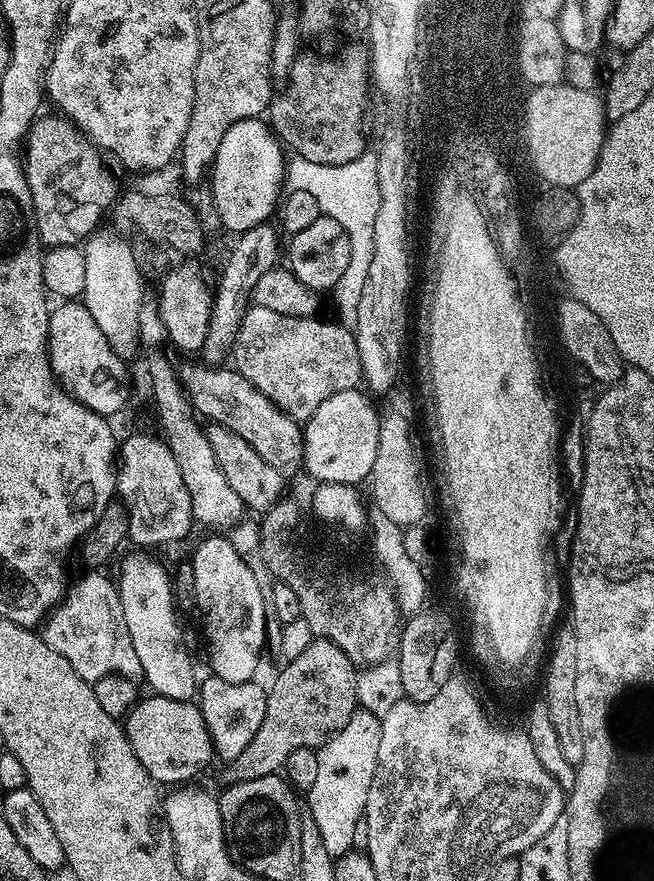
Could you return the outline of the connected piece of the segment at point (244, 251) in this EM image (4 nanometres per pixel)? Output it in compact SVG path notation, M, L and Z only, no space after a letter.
M265 222L241 233L235 240L228 262L220 276L218 286L213 293L210 326L206 342L200 354L205 363L213 366L221 365L230 355L236 342L237 332L241 328L242 318L248 311L254 286L266 271L277 267L278 256L282 254L282 240L271 223Z

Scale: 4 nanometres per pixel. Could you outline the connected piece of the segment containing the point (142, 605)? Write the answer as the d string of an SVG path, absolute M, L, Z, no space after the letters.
M136 550L133 556L128 556L124 560L124 565L120 568L120 580L118 579L118 587L120 590L120 601L122 602L122 618L126 618L126 630L130 630L130 642L134 642L134 650L140 659L140 670L143 679L148 679L148 684L153 693L158 696L165 696L166 698L174 698L175 700L192 700L198 692L198 675L192 669L192 660L188 657L188 644L184 641L184 632L180 629L180 620L176 617L176 596L172 593L172 580L168 577L168 572L159 564L158 561L144 550Z

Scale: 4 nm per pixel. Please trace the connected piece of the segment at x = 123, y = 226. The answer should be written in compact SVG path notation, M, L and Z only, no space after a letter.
M128 192L117 199L110 212L110 220L116 223L115 231L120 234L133 232L136 238L143 238L156 246L167 246L173 252L200 252L204 248L204 228L200 225L200 220L196 217L196 212L180 196L175 196L172 192L156 192L153 196L147 196L144 192Z

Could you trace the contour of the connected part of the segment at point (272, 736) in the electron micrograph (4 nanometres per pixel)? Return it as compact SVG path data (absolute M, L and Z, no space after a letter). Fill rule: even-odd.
M313 638L298 658L287 661L267 689L266 718L254 742L227 765L228 780L253 780L275 776L287 765L290 754L303 748L319 749L358 710L356 698L357 665L334 642ZM280 768L280 769L279 769Z

